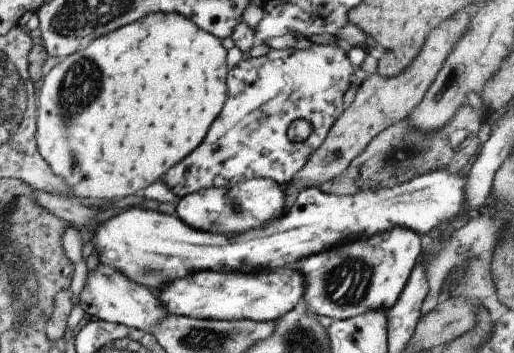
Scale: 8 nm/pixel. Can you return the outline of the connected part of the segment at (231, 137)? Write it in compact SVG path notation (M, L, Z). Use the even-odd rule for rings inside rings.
M313 44L308 49L283 49L277 50L270 48L266 55L257 57L242 59L236 66L229 69L227 75L227 98L220 112L220 115L216 117L214 123L210 126L210 129L206 132L202 143L192 152L189 153L182 161L173 165L166 173L161 177L161 180L168 185L170 191L179 198L183 198L185 195L200 191L201 189L208 188L227 188L236 185L237 183L251 180L254 178L270 178L276 183L279 183L282 187L286 187L293 181L293 178L301 171L304 164L309 160L309 157L315 152L324 140L326 139L327 133L330 131L334 122L342 115L344 109L344 102L342 101L344 93L350 89L350 86L356 82L354 74L354 65L349 60L348 52L346 49L338 45L321 45ZM295 119L308 119L313 127L312 134L302 143L294 143L286 136L286 130L292 121Z

